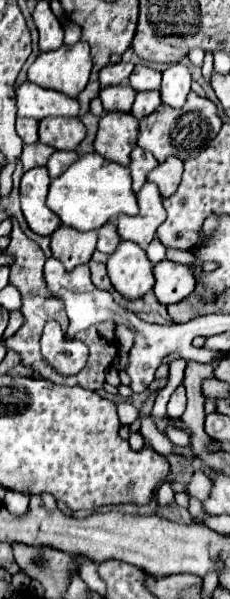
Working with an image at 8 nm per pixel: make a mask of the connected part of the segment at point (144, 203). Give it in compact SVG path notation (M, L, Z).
M145 182L137 194L139 214L137 216L117 216L117 232L123 240L135 242L141 248L147 248L155 238L155 230L165 222L163 198L157 192L157 186Z

